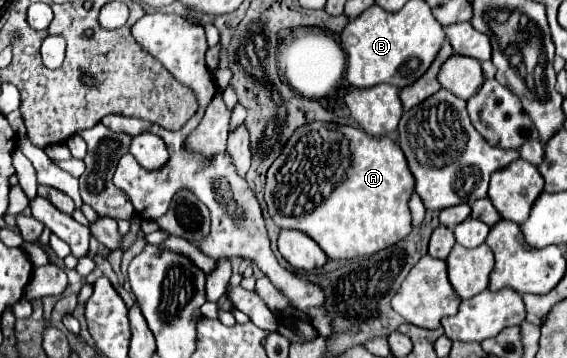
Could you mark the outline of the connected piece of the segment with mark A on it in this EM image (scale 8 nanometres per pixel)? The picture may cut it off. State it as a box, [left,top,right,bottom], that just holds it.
[265,122,415,260]

